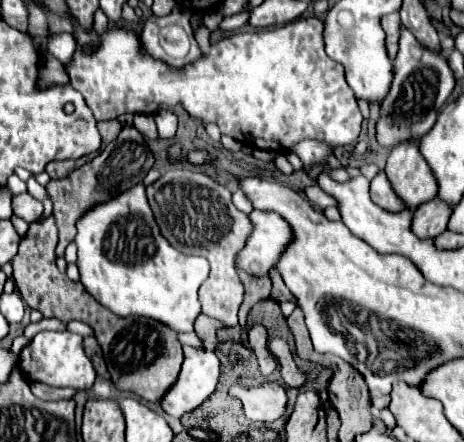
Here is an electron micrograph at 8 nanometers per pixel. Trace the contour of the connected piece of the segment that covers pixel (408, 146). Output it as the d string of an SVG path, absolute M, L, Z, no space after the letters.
M404 141L404 145L392 149L386 163L386 175L398 197L410 205L410 209L436 197L436 177L432 177L432 169L428 169L418 149L418 141Z

